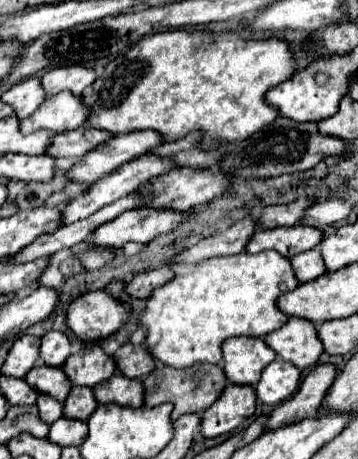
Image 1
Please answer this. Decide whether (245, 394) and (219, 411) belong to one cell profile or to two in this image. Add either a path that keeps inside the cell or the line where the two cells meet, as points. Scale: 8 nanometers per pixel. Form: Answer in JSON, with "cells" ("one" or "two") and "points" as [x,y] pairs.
{"cells":"one","points":[[229,398]]}

